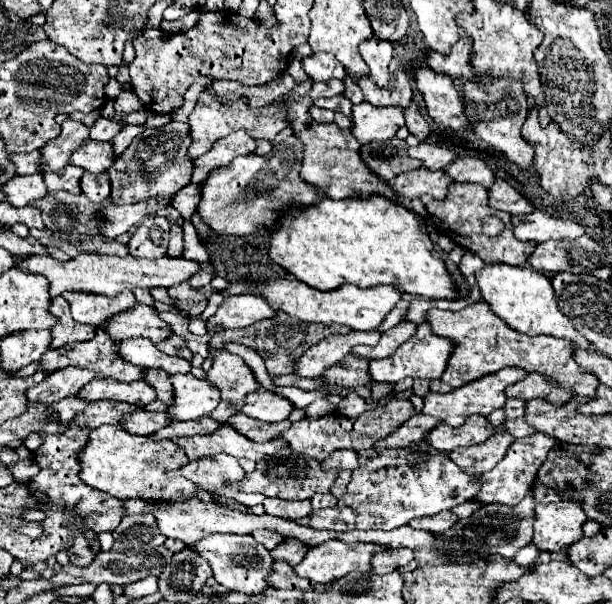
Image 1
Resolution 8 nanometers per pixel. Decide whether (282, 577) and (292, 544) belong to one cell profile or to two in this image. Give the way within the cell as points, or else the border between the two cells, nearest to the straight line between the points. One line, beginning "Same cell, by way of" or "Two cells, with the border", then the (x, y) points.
Two cells, with the border (275, 562), (279, 560), (284, 560), (286, 563), (290, 563), (290, 565), (293, 566)

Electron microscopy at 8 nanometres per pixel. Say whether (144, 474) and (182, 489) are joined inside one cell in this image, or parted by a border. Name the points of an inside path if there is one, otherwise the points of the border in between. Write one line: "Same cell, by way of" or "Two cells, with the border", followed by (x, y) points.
Same cell, by way of (163, 481)

